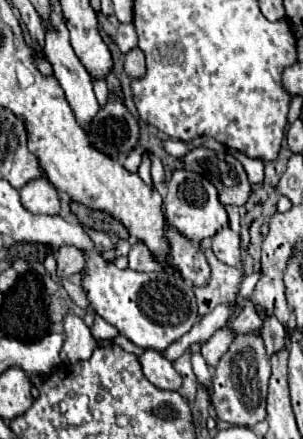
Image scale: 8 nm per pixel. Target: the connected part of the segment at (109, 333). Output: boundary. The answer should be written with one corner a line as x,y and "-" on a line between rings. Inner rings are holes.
95,318
95,324
91,328
91,334
97,340
113,340
119,334
119,330
115,326
111,326
109,322
105,322
103,318

